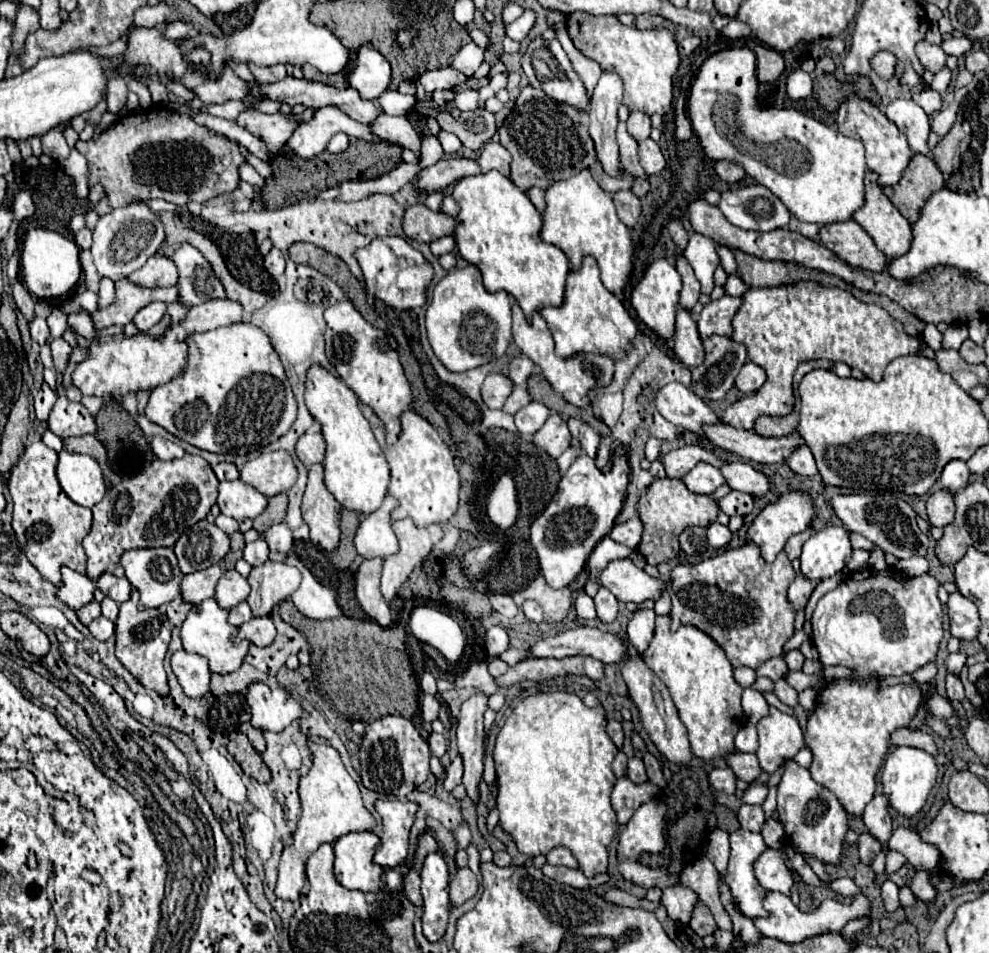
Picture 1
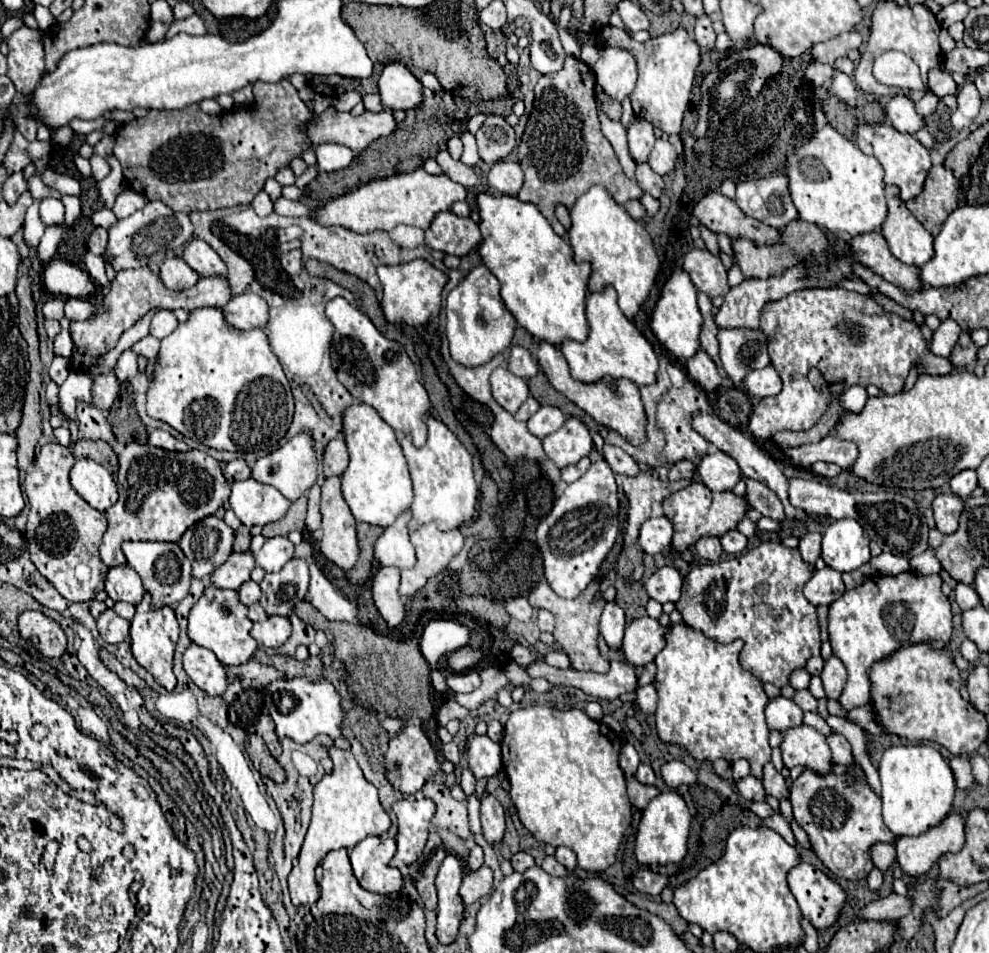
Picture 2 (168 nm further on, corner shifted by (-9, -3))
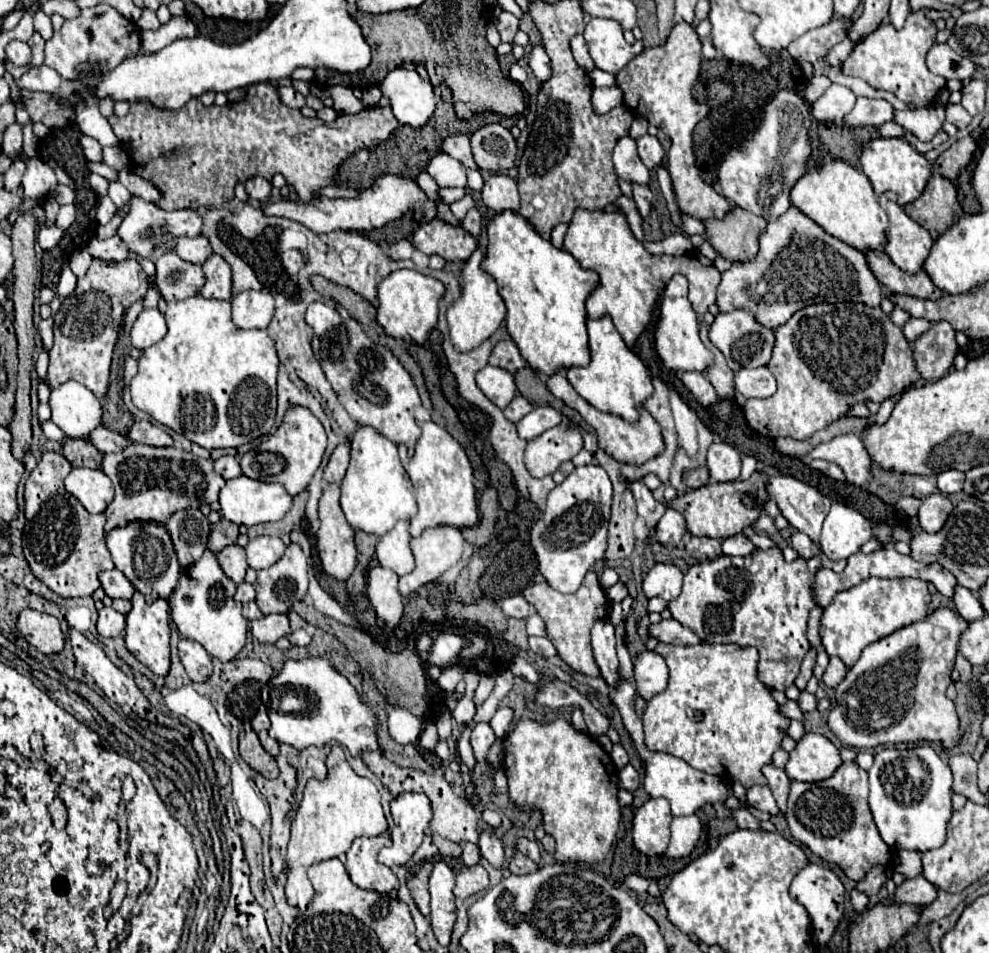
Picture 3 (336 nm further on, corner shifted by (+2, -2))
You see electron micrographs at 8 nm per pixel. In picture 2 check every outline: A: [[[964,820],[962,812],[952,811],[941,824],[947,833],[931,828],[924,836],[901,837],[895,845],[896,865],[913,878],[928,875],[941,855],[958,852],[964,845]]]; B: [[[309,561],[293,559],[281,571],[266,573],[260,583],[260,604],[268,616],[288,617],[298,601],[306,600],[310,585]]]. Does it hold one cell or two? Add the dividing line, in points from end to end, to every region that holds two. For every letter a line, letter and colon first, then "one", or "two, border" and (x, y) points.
A: one
B: one

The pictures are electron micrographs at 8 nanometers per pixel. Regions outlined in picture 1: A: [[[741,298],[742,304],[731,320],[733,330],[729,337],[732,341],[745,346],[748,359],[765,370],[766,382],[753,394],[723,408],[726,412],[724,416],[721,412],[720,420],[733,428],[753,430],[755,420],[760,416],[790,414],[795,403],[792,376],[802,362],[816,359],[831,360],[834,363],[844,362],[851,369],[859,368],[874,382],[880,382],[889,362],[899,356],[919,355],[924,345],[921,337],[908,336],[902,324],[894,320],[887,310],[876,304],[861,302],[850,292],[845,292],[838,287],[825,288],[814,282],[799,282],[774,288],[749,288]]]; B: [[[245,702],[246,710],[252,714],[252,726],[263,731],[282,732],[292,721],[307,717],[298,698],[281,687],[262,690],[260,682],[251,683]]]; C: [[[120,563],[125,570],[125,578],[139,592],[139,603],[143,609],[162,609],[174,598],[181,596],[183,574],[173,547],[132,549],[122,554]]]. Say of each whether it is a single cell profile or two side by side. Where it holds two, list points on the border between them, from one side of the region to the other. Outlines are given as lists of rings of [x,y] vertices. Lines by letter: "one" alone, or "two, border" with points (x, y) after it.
A: one
B: one
C: one

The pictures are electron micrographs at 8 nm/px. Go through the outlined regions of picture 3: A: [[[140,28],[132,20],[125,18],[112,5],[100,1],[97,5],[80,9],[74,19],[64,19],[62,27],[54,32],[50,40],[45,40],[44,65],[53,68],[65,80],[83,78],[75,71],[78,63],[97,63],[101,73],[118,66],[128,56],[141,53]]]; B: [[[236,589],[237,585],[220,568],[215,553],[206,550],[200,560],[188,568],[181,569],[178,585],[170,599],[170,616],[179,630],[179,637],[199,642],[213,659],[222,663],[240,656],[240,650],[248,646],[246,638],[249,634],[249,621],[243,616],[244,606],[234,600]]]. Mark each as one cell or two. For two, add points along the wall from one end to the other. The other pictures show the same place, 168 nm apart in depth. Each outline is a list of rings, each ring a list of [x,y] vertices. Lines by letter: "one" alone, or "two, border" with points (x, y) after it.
A: one
B: one

